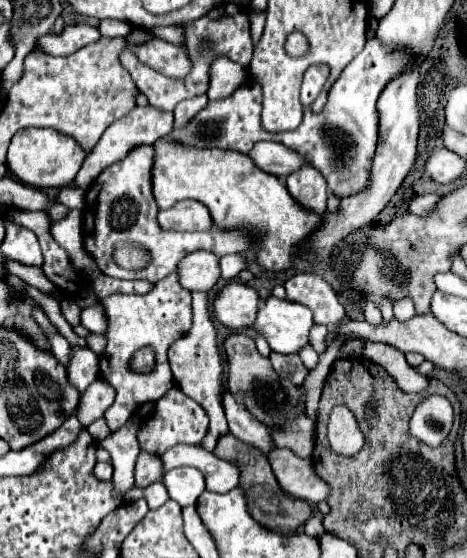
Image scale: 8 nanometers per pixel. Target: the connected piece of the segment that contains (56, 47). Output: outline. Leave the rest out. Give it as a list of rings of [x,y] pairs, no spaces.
[[[76,24],[76,26],[66,26],[60,36],[56,34],[42,36],[40,40],[36,40],[36,46],[40,46],[40,50],[48,52],[50,56],[70,56],[76,50],[96,40],[100,40],[98,28],[88,24]]]

